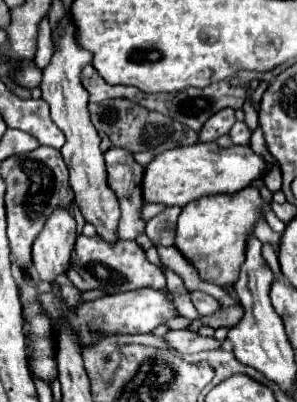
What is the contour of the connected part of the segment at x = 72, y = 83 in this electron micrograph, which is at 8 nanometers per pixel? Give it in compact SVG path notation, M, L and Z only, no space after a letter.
M66 16L62 20L62 32L60 32L60 44L54 48L52 62L44 70L42 78L42 98L50 104L52 120L58 124L58 128L66 136L66 144L62 146L64 162L70 170L70 186L76 194L76 204L80 206L80 212L86 222L96 226L96 232L108 240L116 242L116 228L118 228L118 200L112 188L106 184L106 170L104 170L104 156L100 150L100 138L96 128L90 122L88 116L88 92L82 86L82 68L92 62L92 54L88 50L80 48L76 44L76 32L70 24L70 18Z

